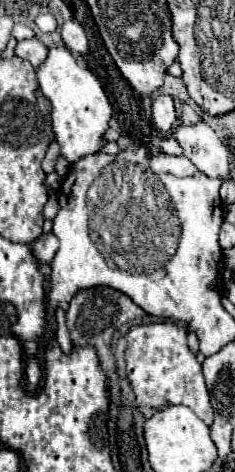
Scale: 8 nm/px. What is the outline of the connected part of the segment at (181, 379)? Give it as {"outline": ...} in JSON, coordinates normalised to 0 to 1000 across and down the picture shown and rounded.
{"outline":[[[651,682],[566,691],[540,703],[540,801],[583,843],[583,864],[617,886],[643,886],[668,869],[779,856],[804,860],[881,903],[906,898],[906,864],[889,856],[889,831],[855,792],[855,771],[796,733],[796,699],[728,682]]]}

